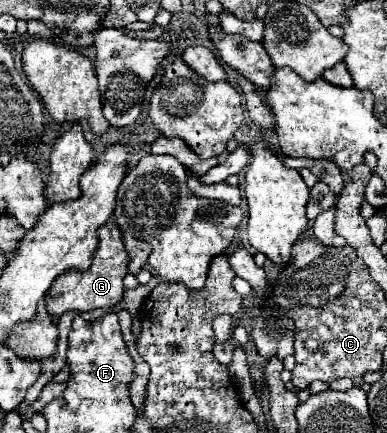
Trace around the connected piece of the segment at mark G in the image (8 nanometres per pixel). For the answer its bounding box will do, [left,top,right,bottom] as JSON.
[48,222,128,316]

